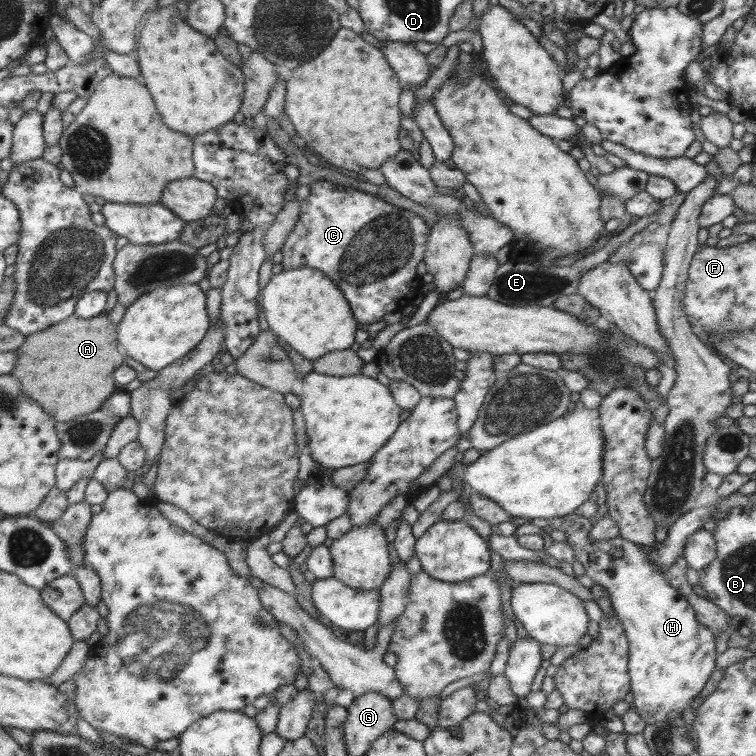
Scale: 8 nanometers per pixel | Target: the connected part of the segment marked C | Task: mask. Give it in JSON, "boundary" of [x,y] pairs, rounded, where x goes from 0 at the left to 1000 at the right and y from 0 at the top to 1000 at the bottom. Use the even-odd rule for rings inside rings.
{"boundary":[[[418,238],[409,246],[410,257],[397,266],[396,288],[372,328],[374,357],[382,358],[399,352],[426,357],[439,373],[447,376],[446,380],[463,399],[463,409],[475,427],[503,426],[509,417],[529,413],[546,403],[548,397],[557,390],[556,381],[561,374],[550,352],[561,341],[563,319],[570,304],[561,290],[463,246],[448,246],[431,238]]]}

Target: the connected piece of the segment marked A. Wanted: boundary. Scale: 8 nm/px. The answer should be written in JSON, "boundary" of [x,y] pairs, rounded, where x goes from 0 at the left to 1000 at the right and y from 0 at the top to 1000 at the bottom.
{"boundary":[[[140,414],[122,421],[94,417],[62,435],[33,443],[32,455],[20,463],[22,478],[12,495],[77,560],[130,542],[156,509],[149,492],[168,471],[155,448],[155,427],[142,418]]]}

